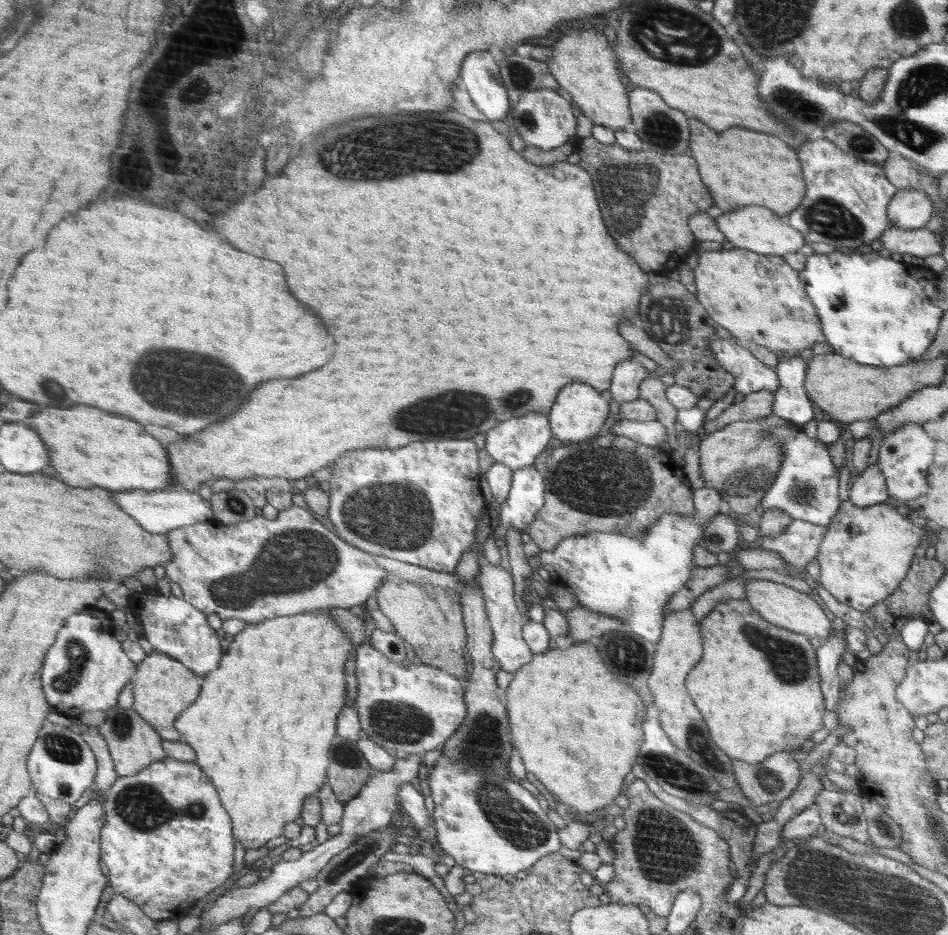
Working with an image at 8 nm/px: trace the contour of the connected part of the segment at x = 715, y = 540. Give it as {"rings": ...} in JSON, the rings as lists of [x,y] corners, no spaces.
{"rings":[[[716,515],[716,518],[713,518],[708,523],[702,542],[699,542],[699,545],[716,555],[720,554],[720,552],[734,552],[742,546],[739,538],[738,524],[739,522],[735,522],[728,515]]]}

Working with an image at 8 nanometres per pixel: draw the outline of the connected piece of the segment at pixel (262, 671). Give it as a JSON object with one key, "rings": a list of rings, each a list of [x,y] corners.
{"rings":[[[317,609],[260,621],[256,625],[246,627],[234,637],[230,648],[232,650],[225,654],[220,670],[216,670],[216,674],[206,675],[206,682],[203,686],[204,694],[198,698],[198,702],[195,702],[196,706],[192,705],[192,710],[184,711],[176,726],[183,734],[183,740],[191,744],[192,748],[196,750],[198,754],[196,762],[200,766],[204,766],[204,770],[208,770],[208,774],[212,774],[212,780],[216,782],[220,796],[224,798],[223,804],[232,816],[236,840],[244,846],[244,850],[256,850],[256,848],[264,846],[268,840],[282,835],[286,826],[298,819],[300,810],[303,810],[308,796],[316,795],[316,792],[328,783],[326,754],[330,750],[332,738],[336,736],[336,714],[344,706],[344,696],[346,696],[344,664],[346,664],[346,654],[352,648],[352,640],[351,636],[340,626],[340,622],[336,622],[336,618],[332,618],[328,609]]]}

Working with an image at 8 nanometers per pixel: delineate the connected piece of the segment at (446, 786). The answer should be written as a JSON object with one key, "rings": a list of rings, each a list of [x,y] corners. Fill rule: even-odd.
{"rings":[[[440,756],[430,770],[429,785],[432,800],[435,802],[432,818],[436,835],[432,845],[439,849],[450,863],[462,865],[473,874],[520,876],[548,854],[558,852],[562,845],[558,836],[559,829],[548,817],[547,810],[542,812],[538,800],[518,782],[502,780],[488,770],[476,770],[476,766],[466,766],[462,762],[452,762],[450,758]]]}

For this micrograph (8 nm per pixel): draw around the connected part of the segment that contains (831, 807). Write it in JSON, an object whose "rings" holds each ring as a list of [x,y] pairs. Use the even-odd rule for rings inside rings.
{"rings":[[[822,789],[814,803],[818,805],[822,830],[836,837],[847,836],[860,843],[869,843],[867,820],[863,814],[862,796],[846,790]]]}

